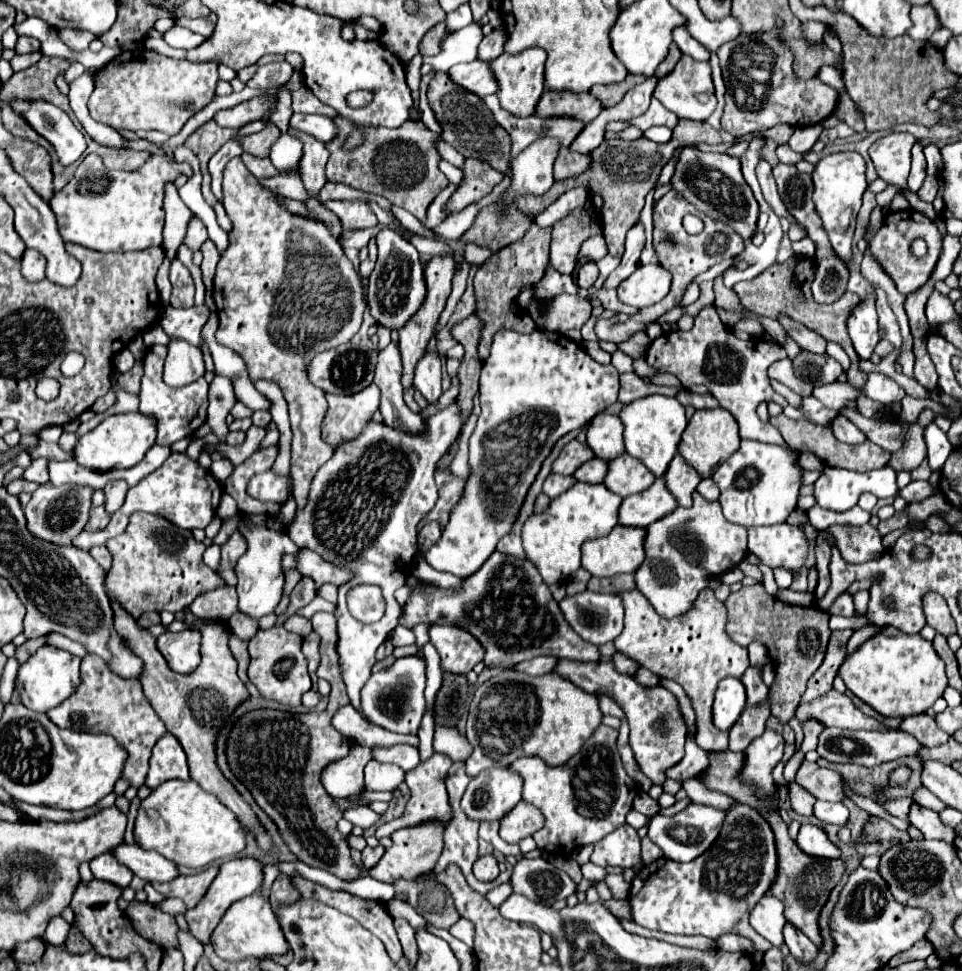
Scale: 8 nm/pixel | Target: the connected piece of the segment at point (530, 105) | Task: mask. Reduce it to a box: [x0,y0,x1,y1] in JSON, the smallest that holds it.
[490,48,546,118]

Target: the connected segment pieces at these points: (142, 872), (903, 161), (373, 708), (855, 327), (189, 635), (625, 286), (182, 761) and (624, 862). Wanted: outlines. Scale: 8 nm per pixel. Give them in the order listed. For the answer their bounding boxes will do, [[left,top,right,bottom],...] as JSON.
[[114,844,180,882],[868,132,916,188],[360,654,426,734],[848,298,880,360],[158,630,200,674],[618,264,670,310],[146,734,190,788],[590,824,642,868]]

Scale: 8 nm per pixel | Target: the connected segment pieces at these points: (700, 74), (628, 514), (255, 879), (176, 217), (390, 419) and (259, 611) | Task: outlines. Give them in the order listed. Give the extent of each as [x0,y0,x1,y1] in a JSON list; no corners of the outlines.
[[654,56,716,120],[618,478,678,528],[186,858,264,944],[162,182,192,258],[374,342,424,430],[234,526,300,618]]

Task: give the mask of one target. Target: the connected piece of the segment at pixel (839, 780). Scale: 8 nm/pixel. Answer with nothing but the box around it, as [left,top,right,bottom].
[796,760,848,802]

